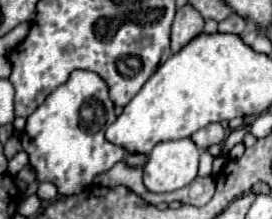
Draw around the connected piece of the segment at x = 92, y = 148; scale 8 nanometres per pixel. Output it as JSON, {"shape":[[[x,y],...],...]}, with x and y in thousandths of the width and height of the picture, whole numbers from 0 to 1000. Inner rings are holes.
{"shape":[[[272,320],[257,356],[221,384],[96,548],[96,584],[74,621],[81,676],[110,712],[110,749],[132,776],[140,831],[191,831],[206,840],[213,877],[228,895],[294,886],[309,858],[338,840],[338,822],[360,795],[397,785],[419,749],[449,740],[463,721],[463,676],[412,658],[390,639],[382,603],[390,575],[338,603],[316,594],[294,557],[294,484],[309,457],[353,447],[390,493],[390,575],[404,575],[426,548],[419,475],[397,429],[397,384],[375,347],[331,320]]]}

